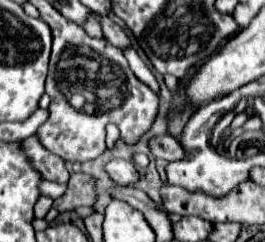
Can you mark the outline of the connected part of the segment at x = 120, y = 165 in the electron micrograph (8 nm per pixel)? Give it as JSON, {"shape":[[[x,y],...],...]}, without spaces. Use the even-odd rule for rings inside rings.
{"shape":[[[114,159],[106,165],[106,171],[110,173],[110,177],[118,183],[118,185],[136,185],[140,181],[140,173],[136,171],[132,161],[124,161],[124,159]]]}

